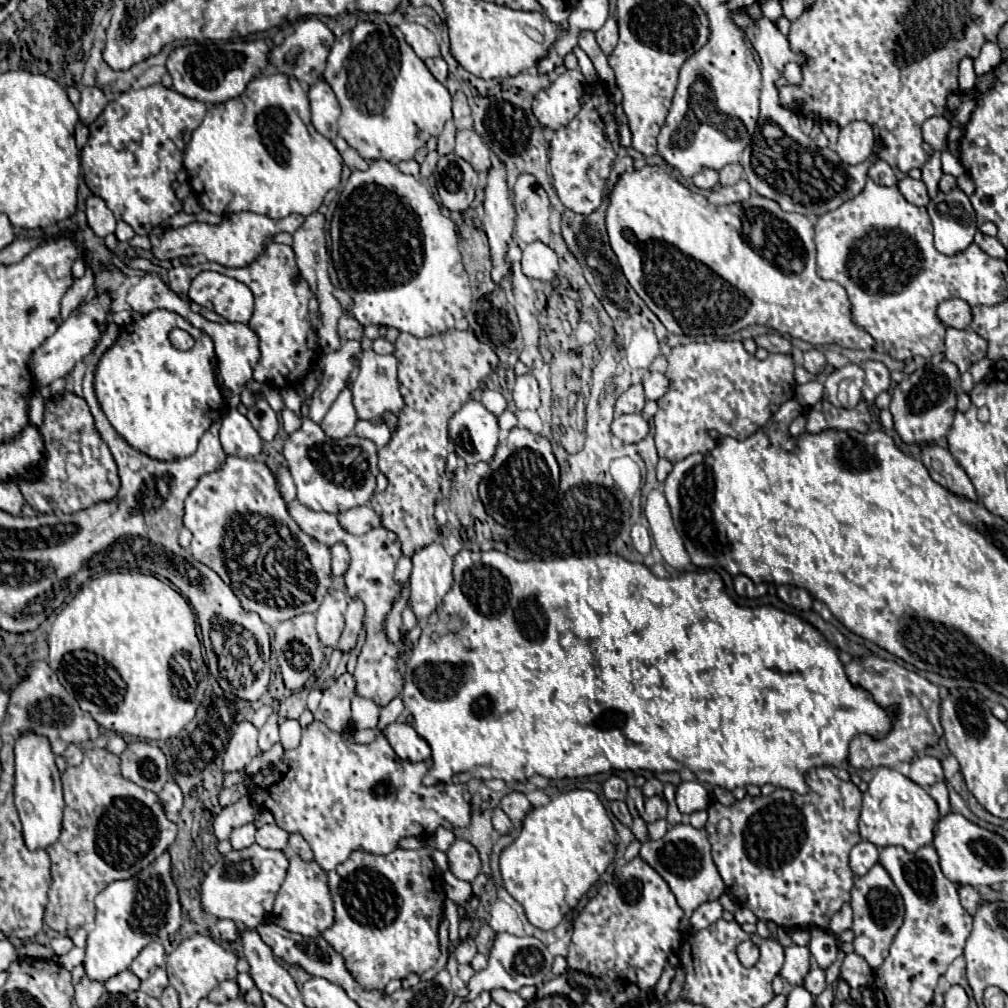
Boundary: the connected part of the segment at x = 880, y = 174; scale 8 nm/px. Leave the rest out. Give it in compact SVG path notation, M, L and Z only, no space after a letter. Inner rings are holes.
M877 160L871 168L869 168L869 176L875 184L881 184L881 186L897 186L897 178L895 178L895 172L893 168L883 162L883 160Z

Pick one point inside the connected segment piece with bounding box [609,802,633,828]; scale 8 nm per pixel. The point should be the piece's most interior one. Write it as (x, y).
(619, 809)

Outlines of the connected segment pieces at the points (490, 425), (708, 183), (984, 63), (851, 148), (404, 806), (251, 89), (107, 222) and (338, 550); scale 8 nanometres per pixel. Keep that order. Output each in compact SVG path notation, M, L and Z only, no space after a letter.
M469 400L449 418L449 438L455 442L455 454L467 464L487 462L499 444L497 418L477 400Z
M703 170L693 178L693 184L701 190L711 190L719 184L719 174L715 170Z
M985 42L979 56L975 58L975 72L983 76L991 68L995 68L999 62L1001 62L1001 48L995 42Z
M855 120L841 128L835 152L843 162L859 164L871 156L873 146L875 146L875 136L871 126L865 120Z
M317 720L303 730L303 738L297 750L285 752L287 772L281 774L279 766L263 778L255 774L251 778L253 798L257 806L267 806L275 816L275 822L287 832L299 832L311 846L315 862L325 870L333 870L337 864L347 860L355 848L363 848L371 854L387 854L397 848L399 838L415 836L427 840L439 826L453 830L457 826L469 826L471 822L471 794L463 784L435 784L425 786L423 776L429 772L429 760L411 764L409 760L399 760L393 748L387 744L387 738L377 736L371 744L351 744L343 734L327 732Z
M273 74L261 76L247 84L245 92L223 104L209 104L201 126L193 132L191 142L183 152L183 168L191 178L191 188L199 204L217 216L233 212L255 212L269 218L285 218L293 212L309 216L323 204L331 188L339 188L343 160L329 140L313 140L307 126L301 122L295 106L291 104L289 76Z
M97 196L87 198L87 210L85 212L87 212L89 226L97 236L105 238L107 234L115 232L115 216L107 208L107 204L103 204L103 200L99 200Z
M335 544L331 548L331 572L333 576L343 576L349 568L349 556L347 556L347 548L343 548L343 544Z

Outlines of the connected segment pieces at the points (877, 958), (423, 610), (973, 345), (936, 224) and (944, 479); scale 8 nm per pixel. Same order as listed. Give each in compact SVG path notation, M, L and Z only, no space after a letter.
M875 864L865 876L855 878L855 886L851 890L851 908L853 908L853 932L855 932L855 952L865 958L865 962L875 970L887 958L891 940L895 932L903 924L903 898L895 888L891 876L881 864Z
M441 544L419 550L413 558L411 572L411 608L419 620L425 620L451 590L453 558Z
M947 328L945 336L945 358L957 364L959 372L963 374L971 364L983 360L987 356L987 340L981 338L971 328L957 330Z
M955 188L949 194L939 192L927 204L927 212L933 224L935 248L941 254L959 254L973 242L977 232L975 210L963 190Z
M923 444L921 446L921 460L937 484L951 490L957 496L977 500L977 494L975 494L975 488L973 488L969 476L957 464L957 460L951 456L949 450L945 450L937 444Z

